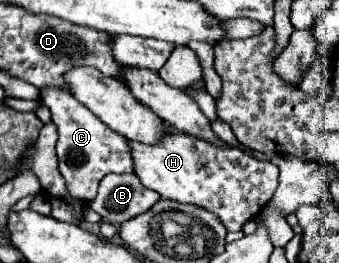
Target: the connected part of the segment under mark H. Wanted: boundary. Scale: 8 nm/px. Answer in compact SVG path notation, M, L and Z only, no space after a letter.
M165 135L155 145L143 145L139 141L131 141L131 155L135 157L135 173L145 187L157 191L163 199L193 203L209 209L221 219L227 231L241 231L245 221L257 217L277 189L277 167L271 161L259 161L243 153L241 149L215 147L207 141L187 135Z

